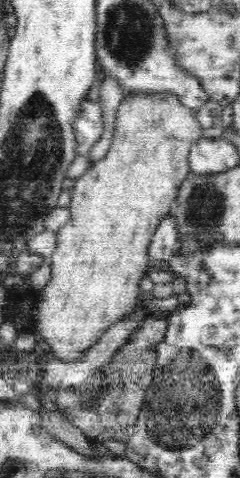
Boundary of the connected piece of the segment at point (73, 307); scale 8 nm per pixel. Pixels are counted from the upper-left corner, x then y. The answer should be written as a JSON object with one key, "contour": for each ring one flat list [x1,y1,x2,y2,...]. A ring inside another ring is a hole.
{"contour":[[134,93,124,97,116,109,114,134,108,152,100,158,71,188,70,218,56,230,56,250,52,254,52,278,40,296,34,314,36,331,48,342,56,358,62,362,80,362,80,358,96,345,110,324,134,310,140,300,138,280,144,278,148,266,148,245,156,226,171,214,182,181,189,175,188,156,192,145,202,139,202,125,188,108,172,93,159,96,140,96]]}

